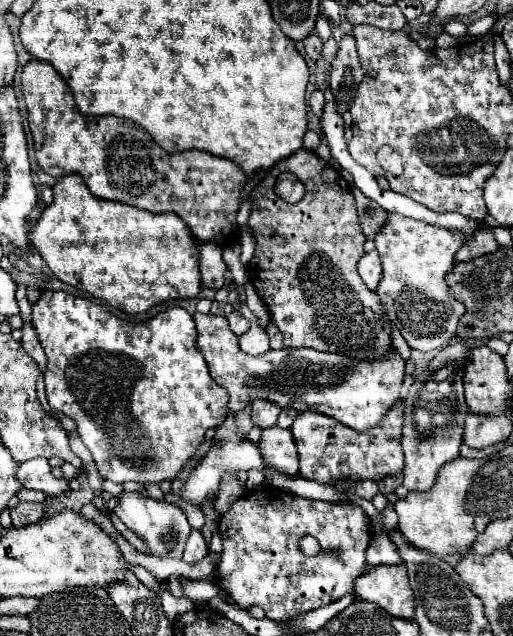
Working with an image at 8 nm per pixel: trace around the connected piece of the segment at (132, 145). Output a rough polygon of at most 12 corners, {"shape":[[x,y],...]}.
{"shape":[[49,62],[21,74],[39,166],[231,240],[245,172],[83,116]]}

